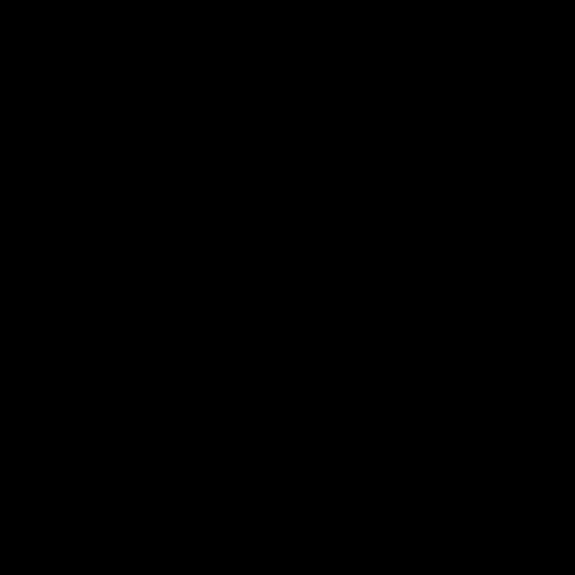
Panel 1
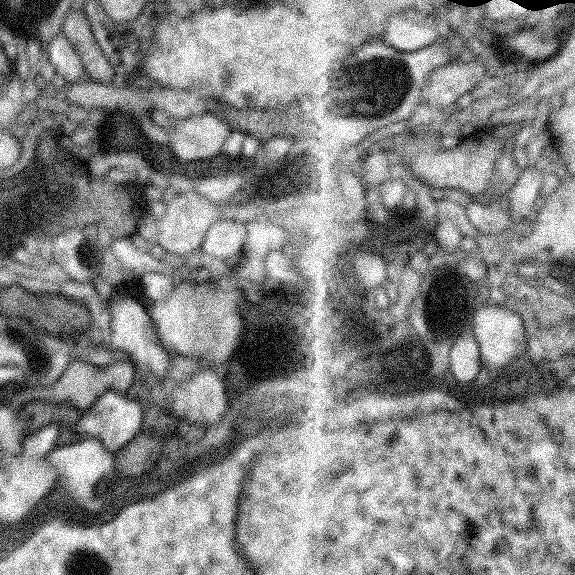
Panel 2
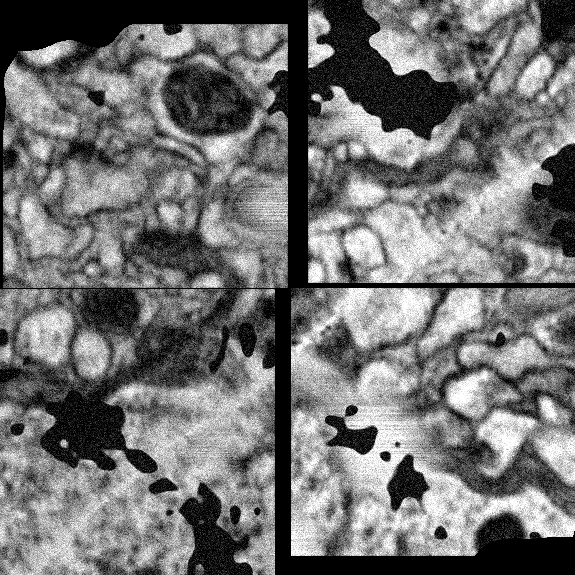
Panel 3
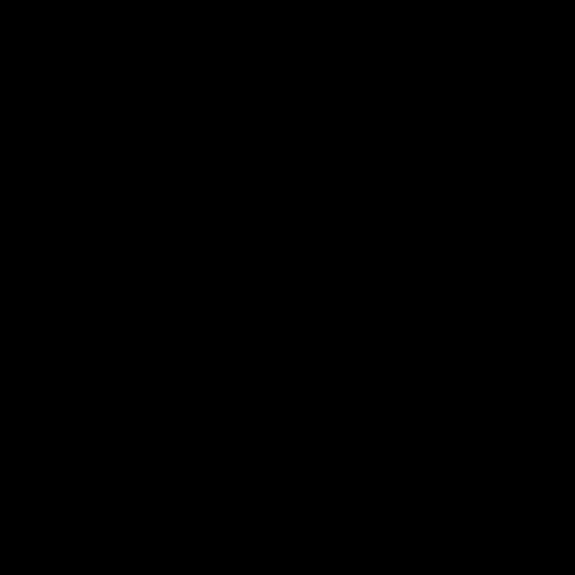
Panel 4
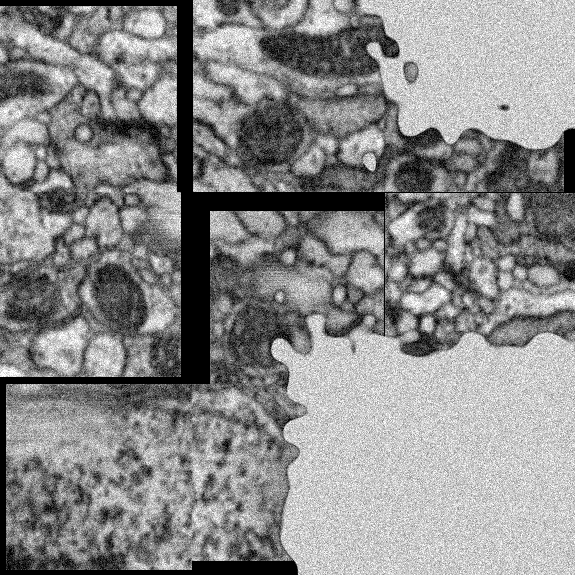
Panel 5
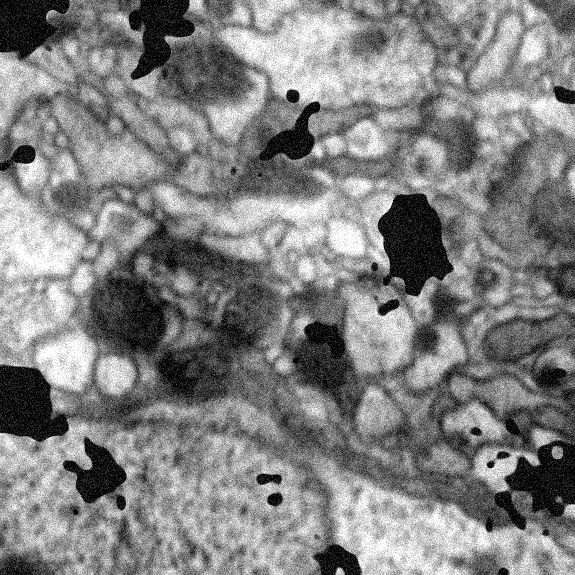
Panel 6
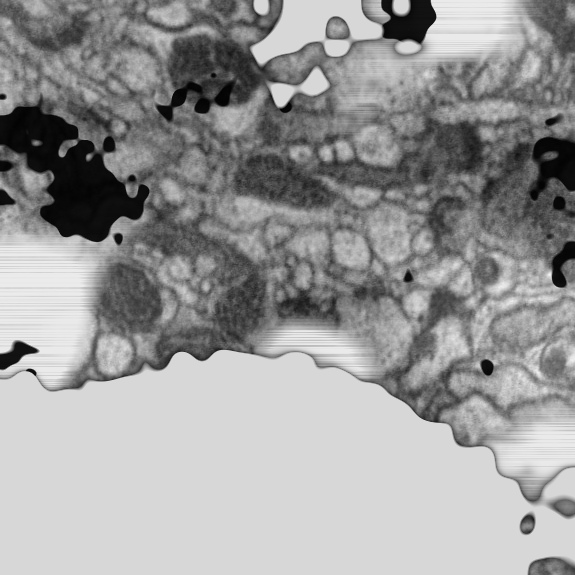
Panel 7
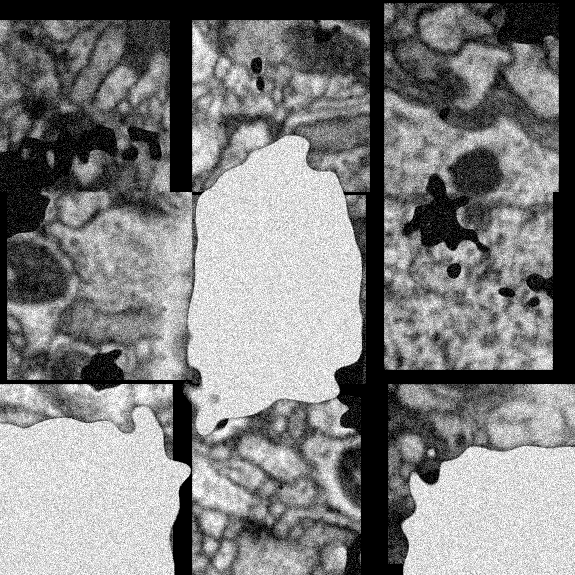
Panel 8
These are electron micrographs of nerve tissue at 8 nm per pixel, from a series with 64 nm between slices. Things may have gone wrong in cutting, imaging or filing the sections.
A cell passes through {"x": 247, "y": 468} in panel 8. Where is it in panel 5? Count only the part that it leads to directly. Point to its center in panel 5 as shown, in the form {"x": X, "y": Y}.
{"x": 142, "y": 77}

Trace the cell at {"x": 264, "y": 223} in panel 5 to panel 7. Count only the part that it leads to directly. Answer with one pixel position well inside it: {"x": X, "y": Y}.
{"x": 192, "y": 166}

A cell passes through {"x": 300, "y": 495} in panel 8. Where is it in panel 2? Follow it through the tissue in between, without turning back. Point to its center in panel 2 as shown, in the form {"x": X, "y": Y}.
{"x": 431, "y": 115}

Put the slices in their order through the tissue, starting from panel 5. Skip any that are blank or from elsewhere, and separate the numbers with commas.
5, 6, 7, 2, 3, 8

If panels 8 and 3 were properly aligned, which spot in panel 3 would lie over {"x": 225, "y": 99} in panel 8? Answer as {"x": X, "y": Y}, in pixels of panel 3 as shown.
{"x": 456, "y": 270}

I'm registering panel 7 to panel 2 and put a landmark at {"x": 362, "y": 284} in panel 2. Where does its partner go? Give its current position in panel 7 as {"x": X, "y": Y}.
{"x": 223, "y": 271}

